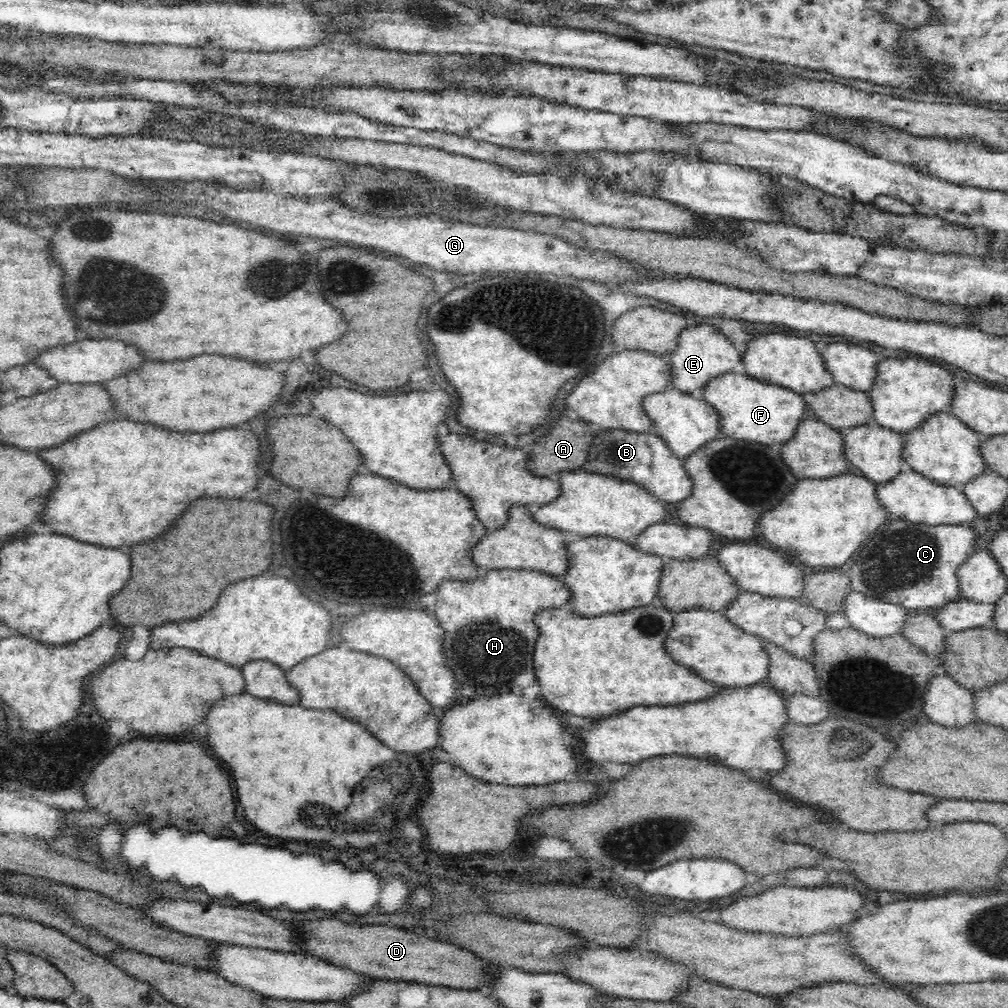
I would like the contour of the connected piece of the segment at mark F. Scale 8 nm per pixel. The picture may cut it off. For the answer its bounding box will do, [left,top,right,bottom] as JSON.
[704,369,806,445]

